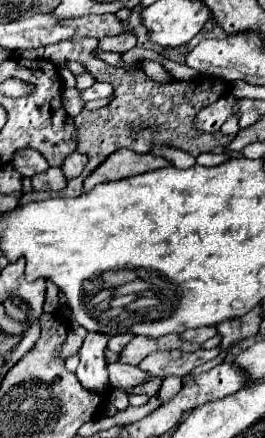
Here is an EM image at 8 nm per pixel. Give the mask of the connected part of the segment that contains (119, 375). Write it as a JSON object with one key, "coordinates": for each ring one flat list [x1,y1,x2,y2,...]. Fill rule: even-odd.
{"coordinates":[[121,362,107,364,107,372,109,372,111,386,115,390,129,390,129,388,149,380,149,376,145,372,141,372,139,366,129,366,129,364,121,364]]}

